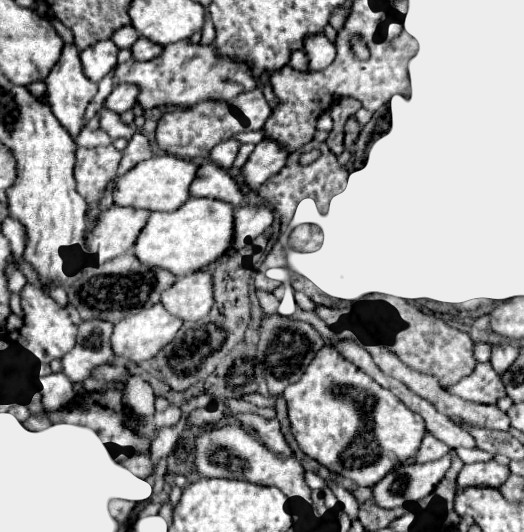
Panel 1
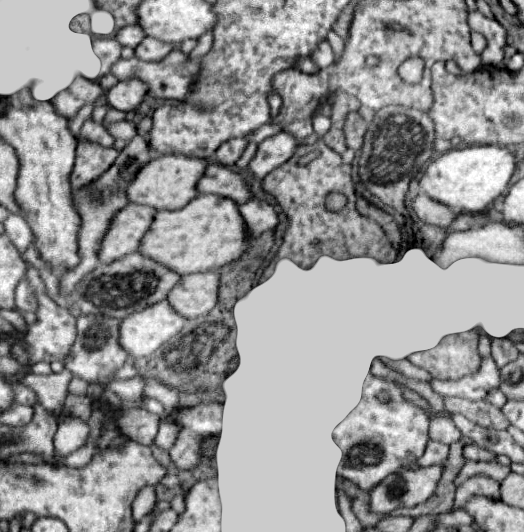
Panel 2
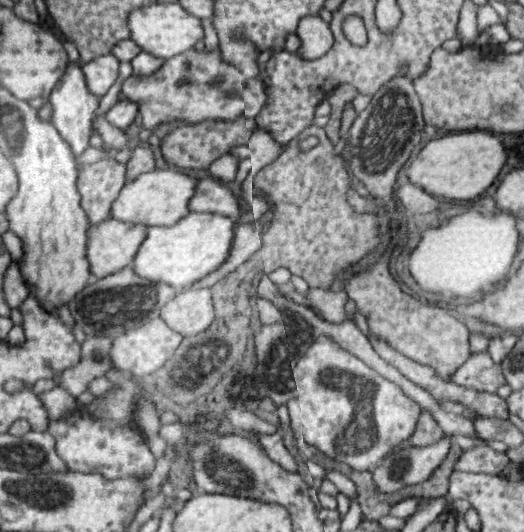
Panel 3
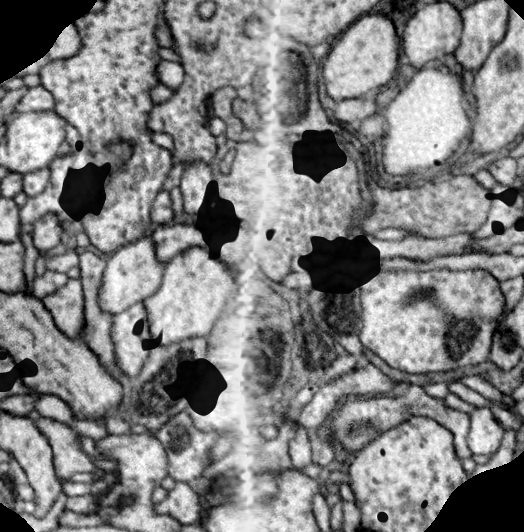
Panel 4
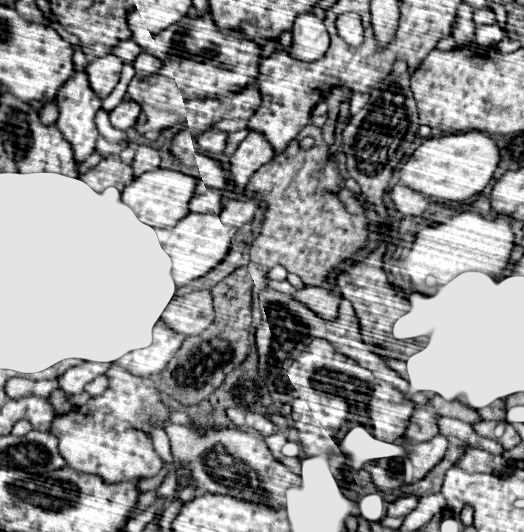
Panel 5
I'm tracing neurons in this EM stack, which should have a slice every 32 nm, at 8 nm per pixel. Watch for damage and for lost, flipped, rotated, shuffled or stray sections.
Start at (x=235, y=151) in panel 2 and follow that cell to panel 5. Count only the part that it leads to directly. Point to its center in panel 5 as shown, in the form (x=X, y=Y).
(x=214, y=141)

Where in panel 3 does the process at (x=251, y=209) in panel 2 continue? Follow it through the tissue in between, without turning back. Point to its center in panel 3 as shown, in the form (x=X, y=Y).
(x=250, y=238)

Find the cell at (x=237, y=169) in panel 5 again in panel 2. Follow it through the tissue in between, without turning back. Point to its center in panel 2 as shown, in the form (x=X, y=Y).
(x=275, y=150)

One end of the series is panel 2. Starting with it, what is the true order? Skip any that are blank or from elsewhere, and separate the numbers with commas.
2, 4, 1, 3, 5

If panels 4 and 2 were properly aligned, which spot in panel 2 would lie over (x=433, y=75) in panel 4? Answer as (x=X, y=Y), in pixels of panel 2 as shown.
(x=510, y=236)

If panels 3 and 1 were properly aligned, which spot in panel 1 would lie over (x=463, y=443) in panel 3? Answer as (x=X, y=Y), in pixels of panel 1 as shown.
(x=466, y=457)

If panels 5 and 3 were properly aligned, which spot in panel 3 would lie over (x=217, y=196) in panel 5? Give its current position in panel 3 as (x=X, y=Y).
(x=226, y=223)

